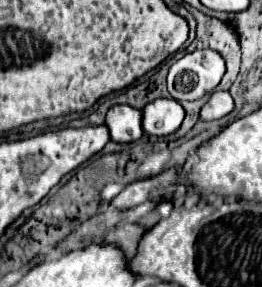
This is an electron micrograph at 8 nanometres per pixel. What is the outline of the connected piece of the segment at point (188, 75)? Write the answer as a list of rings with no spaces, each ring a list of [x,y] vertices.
[[[216,50],[190,52],[172,64],[168,92],[178,102],[198,100],[220,84],[224,72],[224,60]]]

